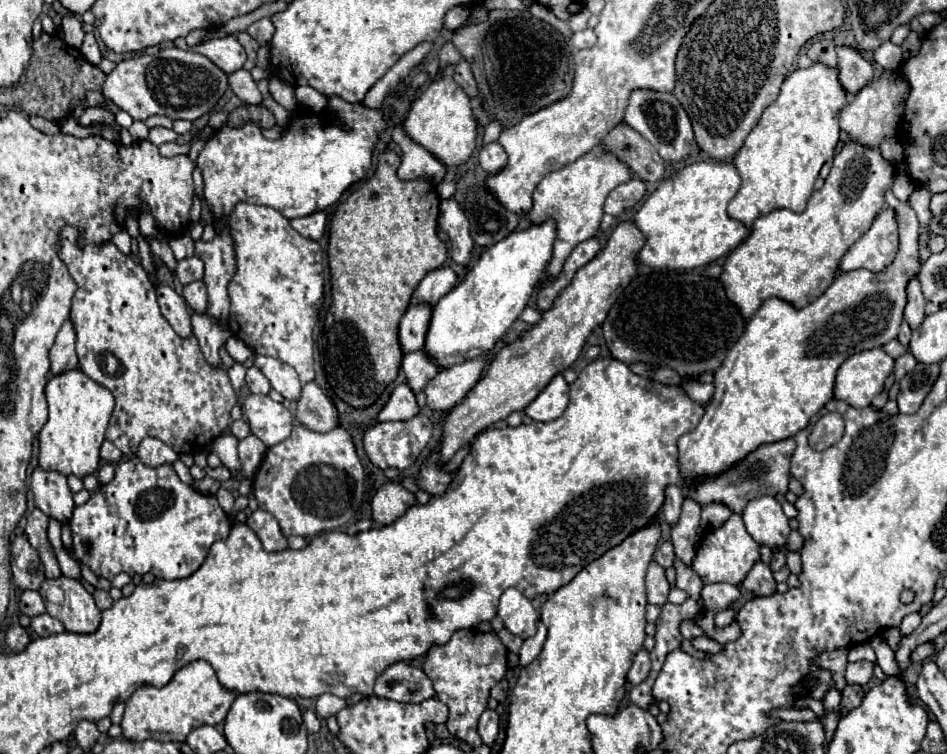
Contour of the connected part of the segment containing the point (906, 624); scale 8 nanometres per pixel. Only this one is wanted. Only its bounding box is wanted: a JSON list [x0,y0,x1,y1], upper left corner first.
[900,612,920,636]

